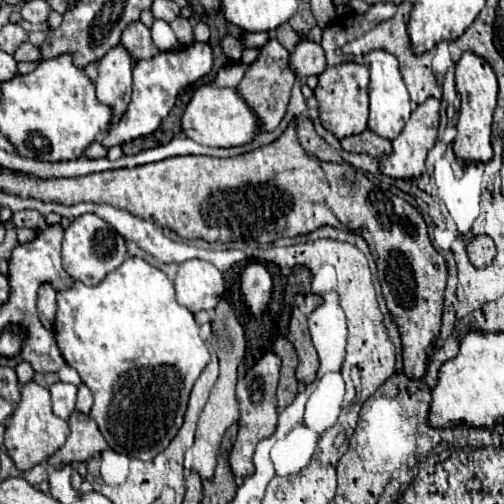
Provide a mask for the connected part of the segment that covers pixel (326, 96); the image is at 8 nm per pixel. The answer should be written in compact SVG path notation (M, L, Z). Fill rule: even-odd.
M346 62L340 66L328 66L320 74L320 82L314 90L318 98L318 112L320 112L320 122L322 126L332 132L338 140L344 136L354 136L360 134L368 128L368 68Z

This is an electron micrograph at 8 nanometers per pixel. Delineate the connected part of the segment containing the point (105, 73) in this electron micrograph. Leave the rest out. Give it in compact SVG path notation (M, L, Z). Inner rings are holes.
M112 48L98 64L96 78L96 98L100 104L112 108L112 122L118 122L120 116L128 110L128 100L132 94L132 58L116 56Z

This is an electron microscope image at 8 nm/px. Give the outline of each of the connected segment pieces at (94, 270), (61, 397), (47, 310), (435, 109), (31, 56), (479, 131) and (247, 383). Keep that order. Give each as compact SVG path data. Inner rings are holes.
M84 214L76 218L70 228L64 232L64 242L62 242L62 262L64 270L78 282L84 282L88 286L100 284L104 276L112 270L116 270L124 258L128 256L126 252L126 240L106 222L100 220L96 214Z
M56 382L56 384L50 386L50 394L52 394L52 410L54 410L54 414L68 420L68 416L74 410L74 404L76 404L76 386Z
M42 284L38 290L38 314L44 328L52 330L56 318L56 290L50 284Z
M428 98L424 104L418 104L408 124L400 132L400 136L392 140L392 146L394 146L392 154L386 154L380 158L380 172L390 178L402 178L402 180L420 178L426 170L424 160L438 140L438 120L440 120L440 102L436 98Z
M30 42L20 44L20 48L14 52L14 60L16 62L34 62L40 58L40 48L32 46Z
M464 52L460 62L456 64L456 90L462 100L460 108L460 120L458 120L458 134L454 140L454 152L462 162L488 162L492 158L492 146L490 146L490 126L492 126L492 114L498 100L498 80L492 72L492 66L476 56L474 52Z
M268 352L264 354L244 376L242 382L238 382L236 398L240 404L240 420L238 420L238 438L230 452L230 468L236 478L246 478L254 472L252 454L260 440L272 436L276 430L278 414L276 414L276 386L278 386L278 374L280 374L280 360L276 354Z

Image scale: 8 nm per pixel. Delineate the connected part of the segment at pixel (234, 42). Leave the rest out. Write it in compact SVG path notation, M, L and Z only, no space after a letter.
M226 36L226 38L222 40L222 50L224 50L224 54L226 54L234 64L238 64L238 62L242 60L242 52L244 52L244 48L242 48L242 42L240 42L238 38L234 38L234 36Z

